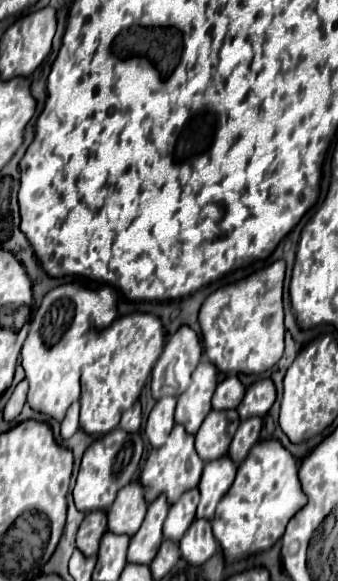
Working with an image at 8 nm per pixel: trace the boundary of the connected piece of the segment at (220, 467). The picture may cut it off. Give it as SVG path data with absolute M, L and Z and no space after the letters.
M228 455L216 461L208 461L204 465L204 473L198 485L200 503L198 503L196 517L204 517L204 519L214 517L214 509L218 501L224 497L224 493L230 489L234 477L236 477L236 465L234 461L230 461Z

